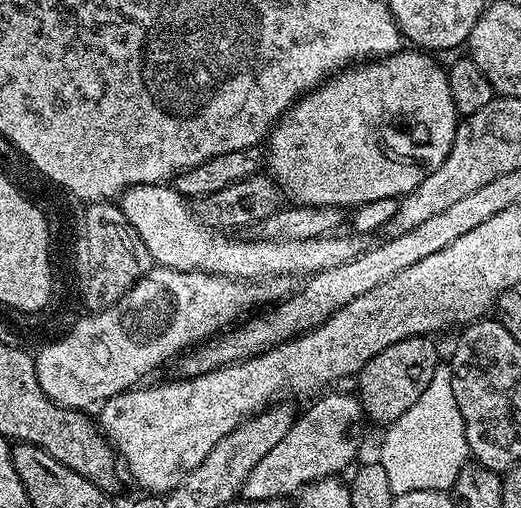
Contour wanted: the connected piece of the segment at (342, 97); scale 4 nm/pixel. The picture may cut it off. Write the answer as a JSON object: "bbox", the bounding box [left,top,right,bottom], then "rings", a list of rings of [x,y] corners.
{"bbox":[266,47,458,211],"rings":[[[412,47],[401,48],[398,53],[391,53],[388,57],[369,59],[355,67],[339,70],[327,78],[323,83],[316,86],[310,93],[297,99],[291,109],[272,126],[271,133],[266,138],[266,169],[273,181],[280,186],[280,192],[285,198],[288,197],[293,206],[310,207],[336,207],[345,211],[355,210],[358,205],[374,203],[374,199],[386,199],[405,197],[410,191],[414,191],[450,155],[450,147],[454,143],[454,135],[458,124],[458,114],[454,107],[454,99],[450,99],[450,83],[448,82],[448,70],[442,64],[435,61],[435,56],[424,51],[417,51]]]}

